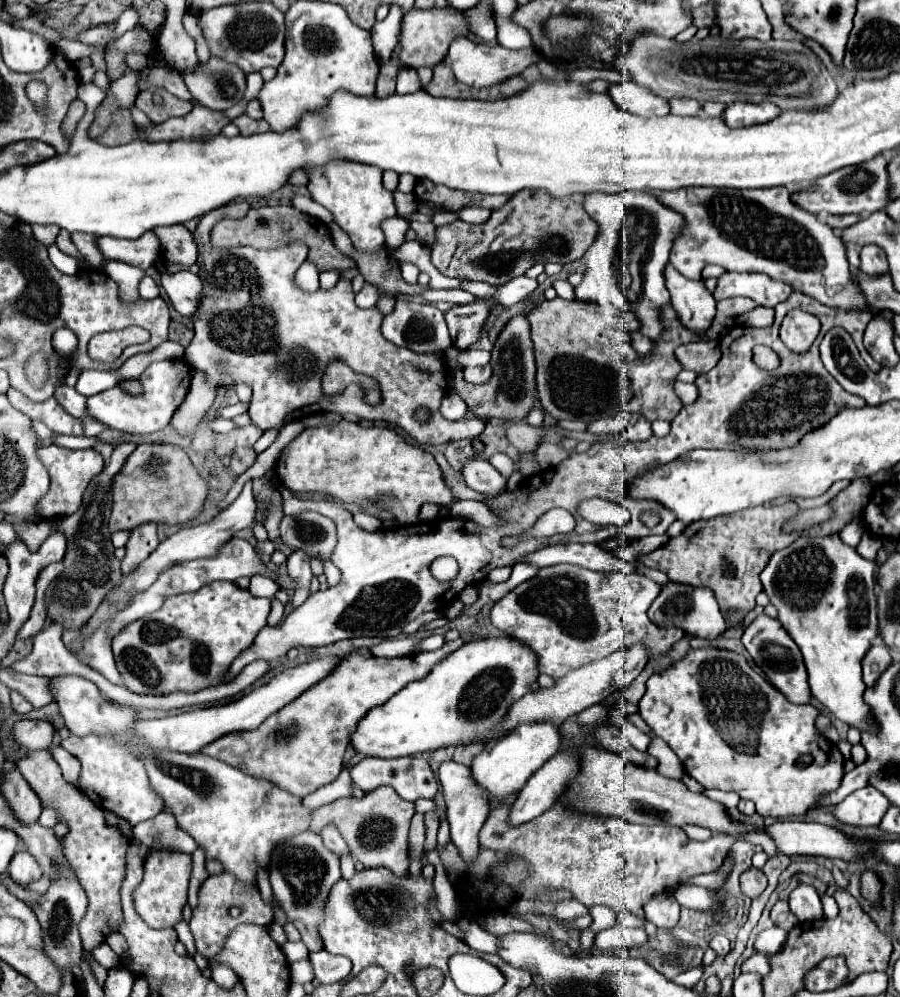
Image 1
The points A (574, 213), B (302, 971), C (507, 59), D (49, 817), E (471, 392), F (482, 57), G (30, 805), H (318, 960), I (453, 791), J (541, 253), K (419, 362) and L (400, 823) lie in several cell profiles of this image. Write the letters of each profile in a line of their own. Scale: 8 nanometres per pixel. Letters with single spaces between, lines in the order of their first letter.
A J
B
C F
D
E
G
H
I
K
L

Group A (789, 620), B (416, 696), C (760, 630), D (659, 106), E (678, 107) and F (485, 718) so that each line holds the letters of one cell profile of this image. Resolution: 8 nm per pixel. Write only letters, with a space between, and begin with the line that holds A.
A
B F
C
D
E

